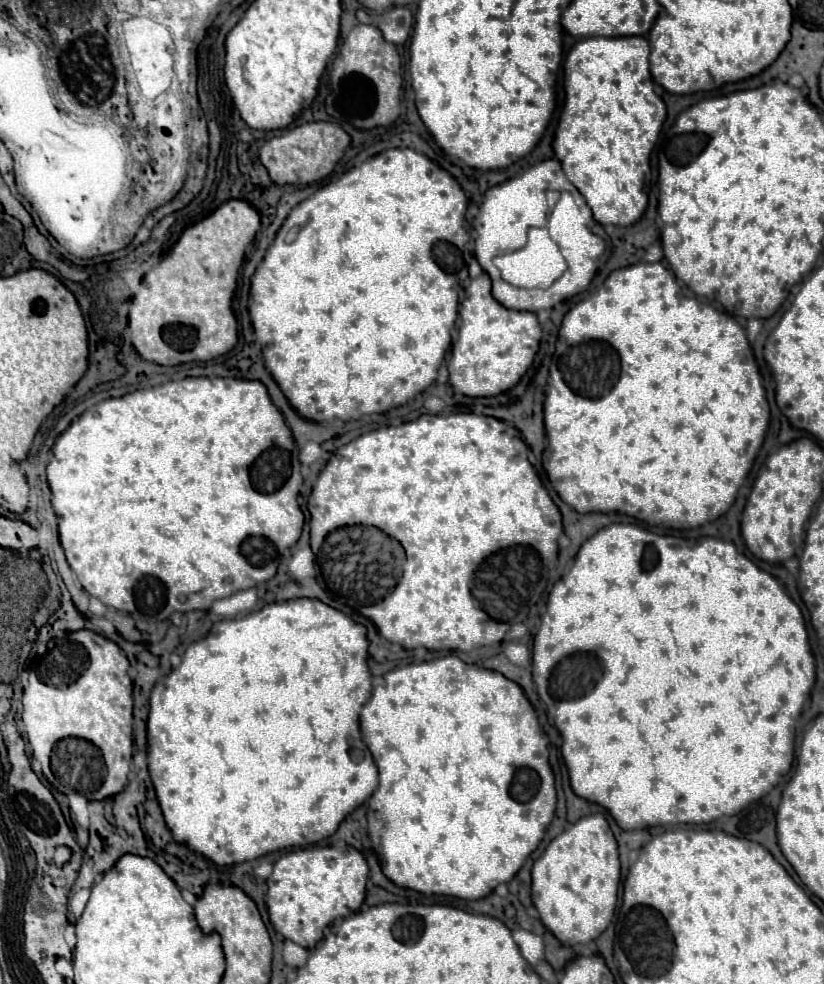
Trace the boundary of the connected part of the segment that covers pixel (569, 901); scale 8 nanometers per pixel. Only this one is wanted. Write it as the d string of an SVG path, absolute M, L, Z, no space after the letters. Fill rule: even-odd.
M591 814L577 820L569 830L551 840L541 858L533 864L533 904L539 910L541 922L563 942L563 944L587 944L593 942L611 922L617 906L617 890L621 882L621 864L617 852L617 840L603 814Z

